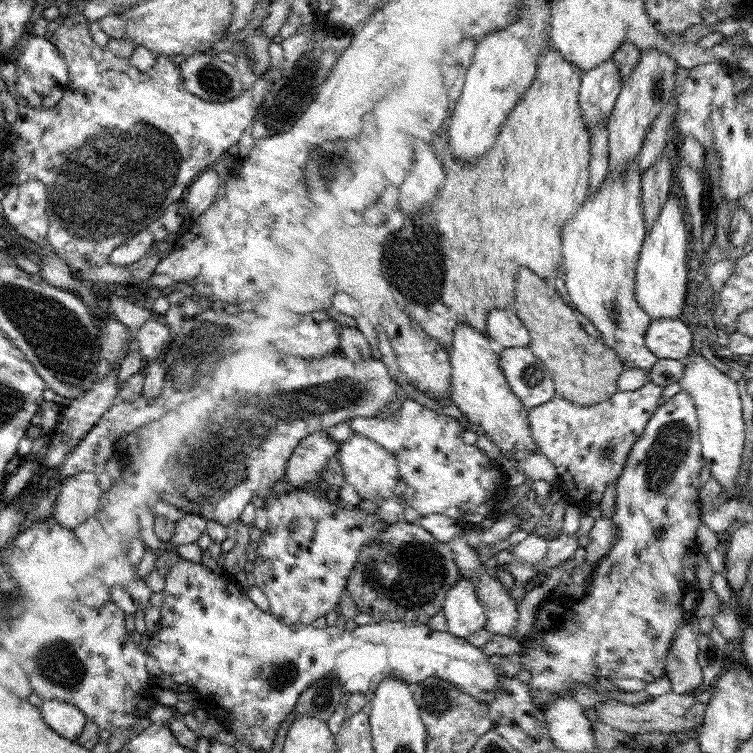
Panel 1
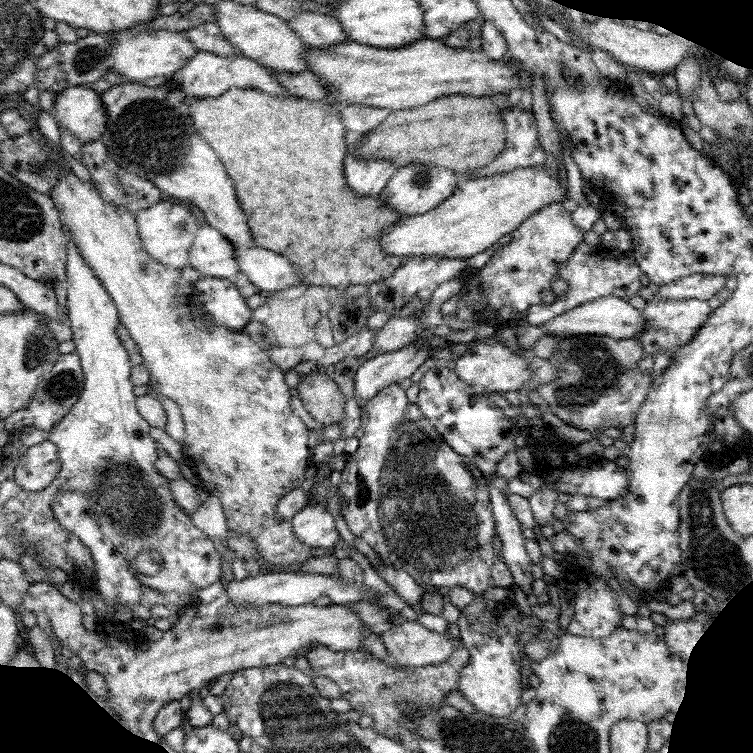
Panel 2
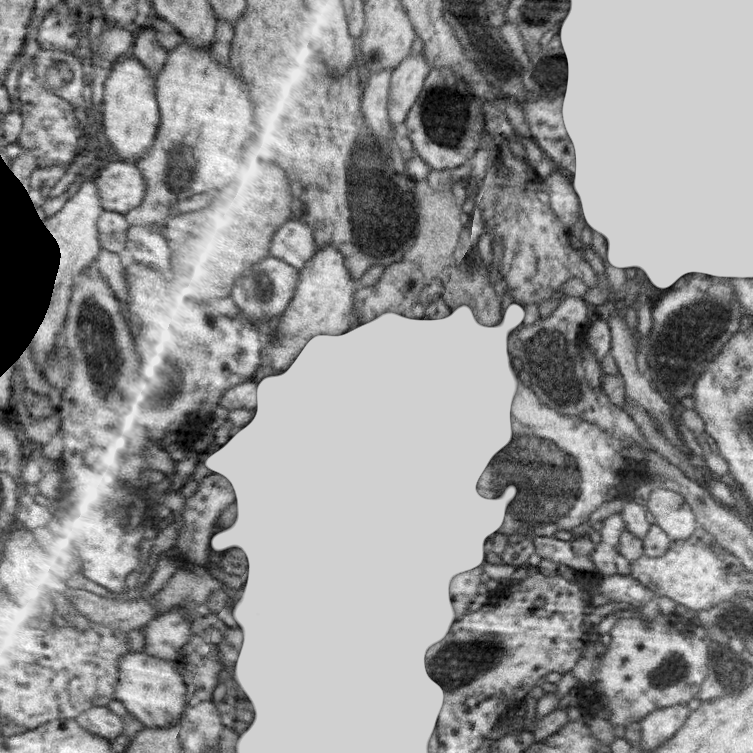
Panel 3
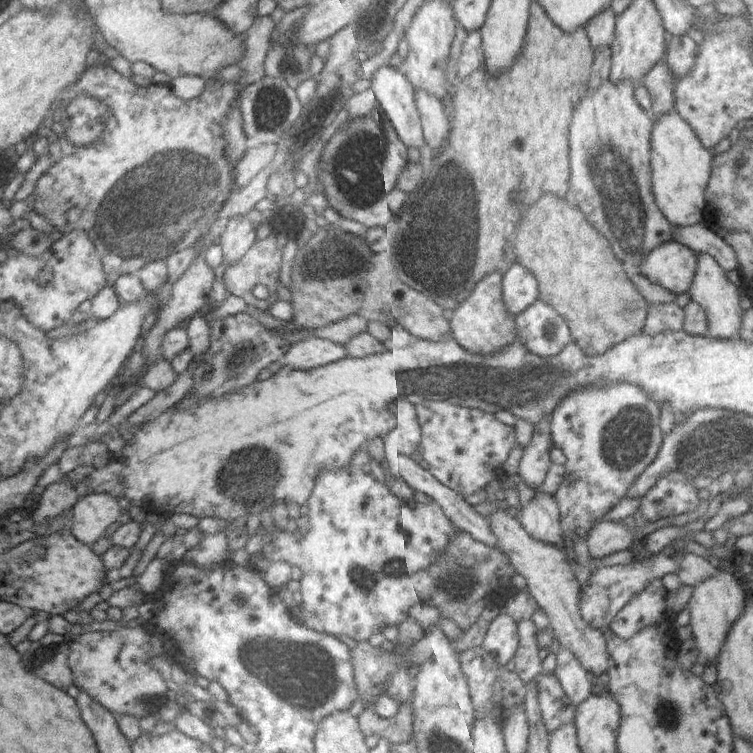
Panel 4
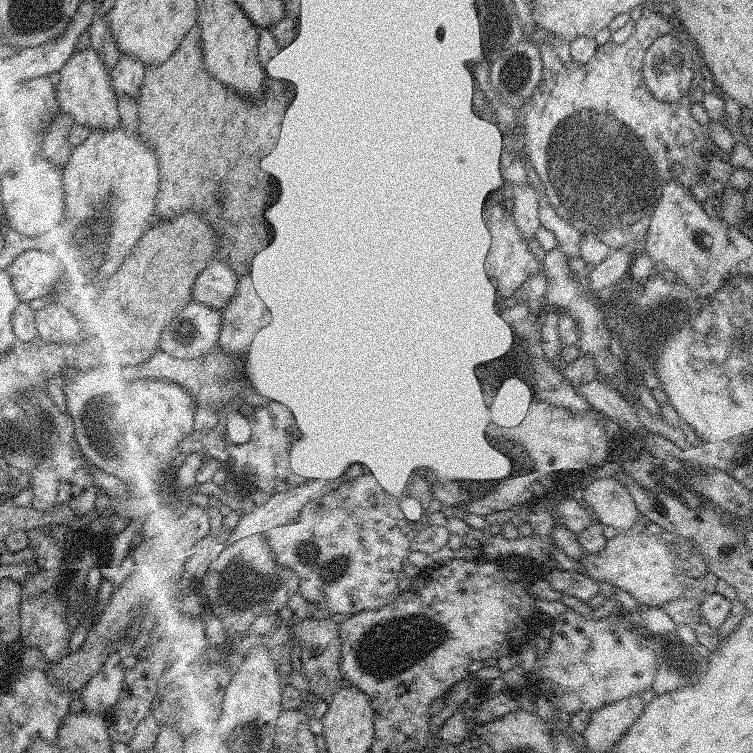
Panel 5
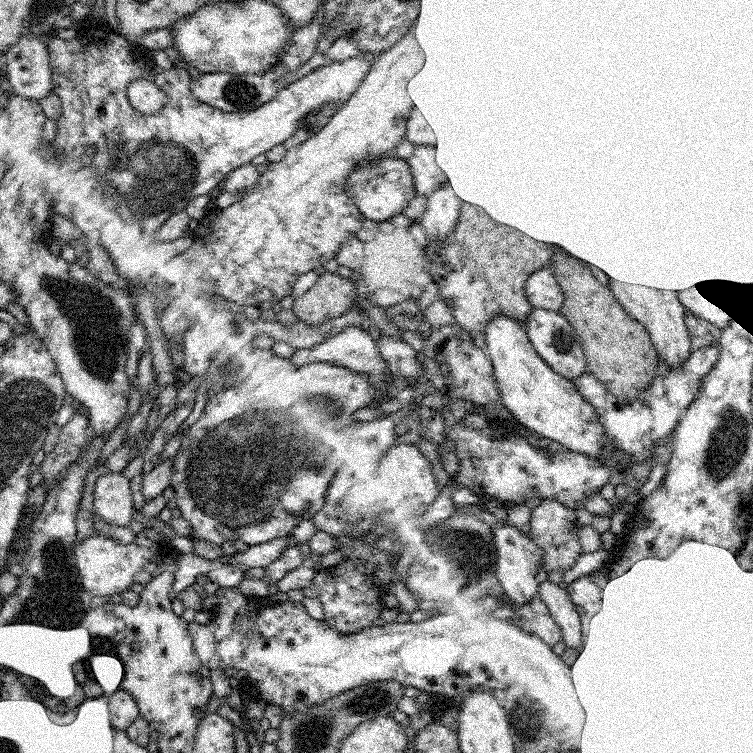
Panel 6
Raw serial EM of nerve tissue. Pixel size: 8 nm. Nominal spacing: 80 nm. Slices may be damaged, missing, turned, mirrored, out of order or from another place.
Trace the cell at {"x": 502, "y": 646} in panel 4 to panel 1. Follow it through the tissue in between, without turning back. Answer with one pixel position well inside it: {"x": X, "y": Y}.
{"x": 465, "y": 618}

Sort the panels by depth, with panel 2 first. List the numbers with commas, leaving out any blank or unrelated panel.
2, 6, 1, 3, 5, 4

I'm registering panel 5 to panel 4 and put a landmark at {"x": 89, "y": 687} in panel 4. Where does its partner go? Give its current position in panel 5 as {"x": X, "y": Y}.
{"x": 630, "y": 684}

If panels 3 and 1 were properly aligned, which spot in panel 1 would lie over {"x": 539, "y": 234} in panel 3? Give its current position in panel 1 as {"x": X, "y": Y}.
{"x": 223, "y": 233}

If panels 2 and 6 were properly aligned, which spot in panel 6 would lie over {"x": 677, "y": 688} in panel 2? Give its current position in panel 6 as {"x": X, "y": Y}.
{"x": 178, "y": 734}

